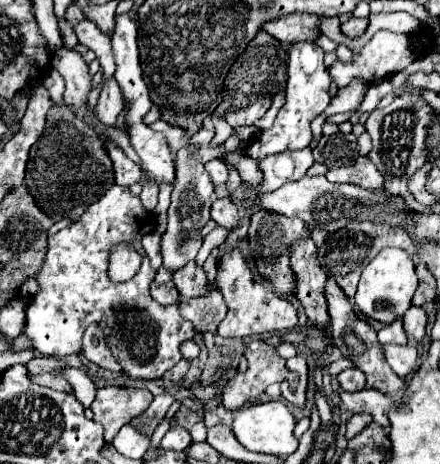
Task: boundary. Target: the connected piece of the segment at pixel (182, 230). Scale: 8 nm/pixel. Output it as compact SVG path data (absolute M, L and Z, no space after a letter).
M201 127L199 133L195 133L175 155L175 183L173 183L173 193L171 193L171 205L169 205L169 223L167 223L167 231L163 233L163 241L161 241L161 251L163 251L163 265L177 271L179 267L183 267L187 261L195 259L199 247L201 247L201 235L199 235L199 225L205 225L211 217L211 205L213 205L213 193L215 193L215 185L209 179L207 171L205 171L205 163L221 157L223 155L223 147L211 147L211 141L215 137L215 129L205 129Z

